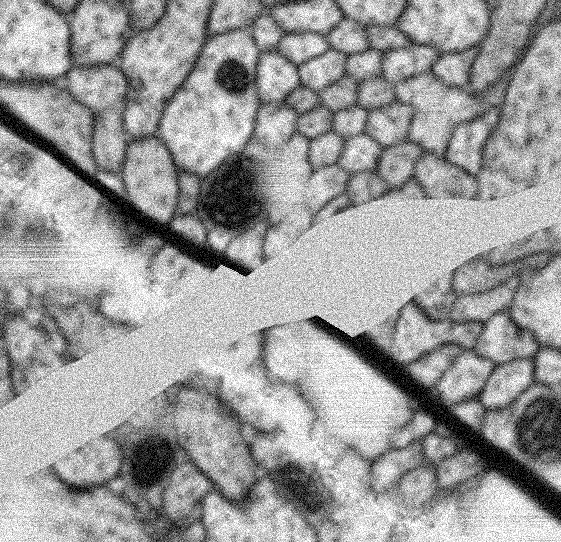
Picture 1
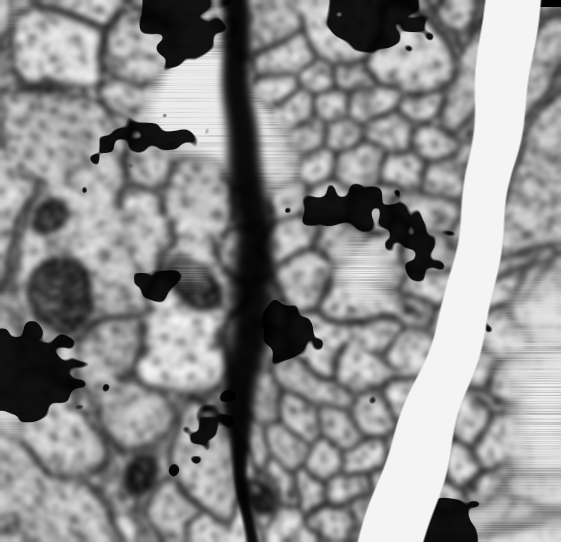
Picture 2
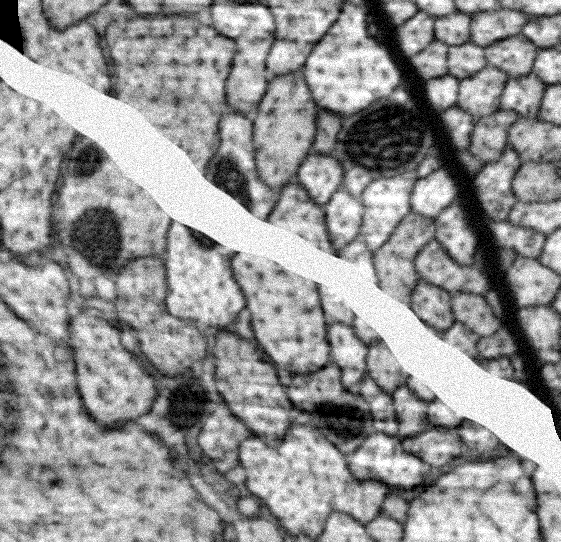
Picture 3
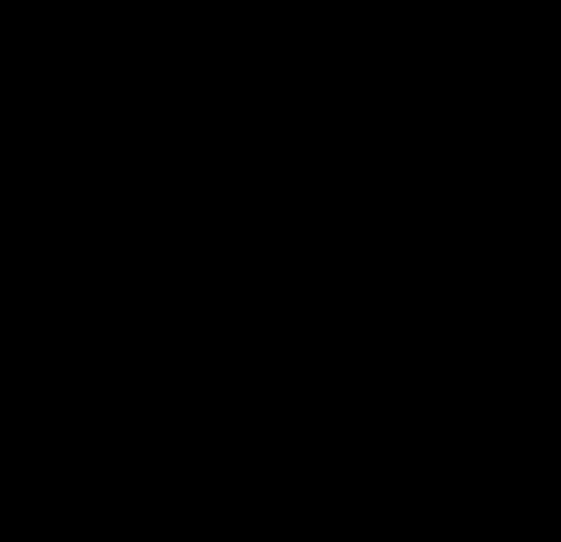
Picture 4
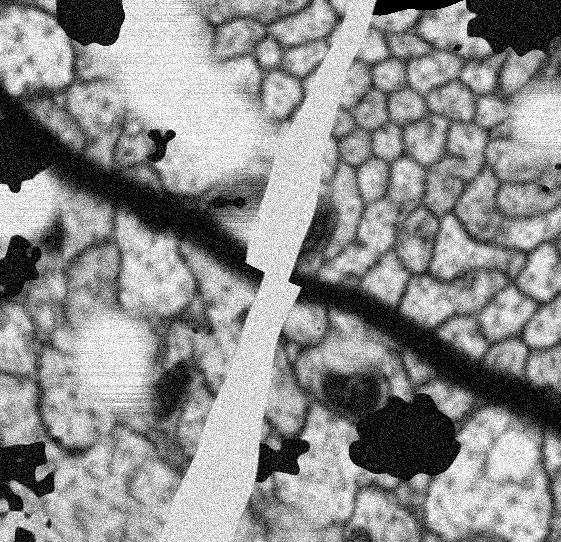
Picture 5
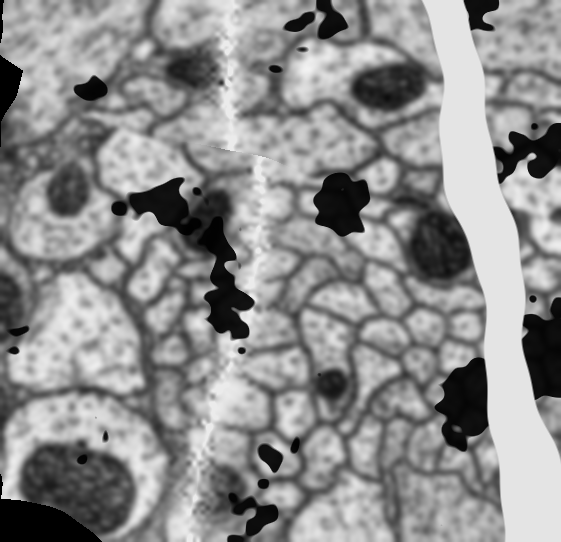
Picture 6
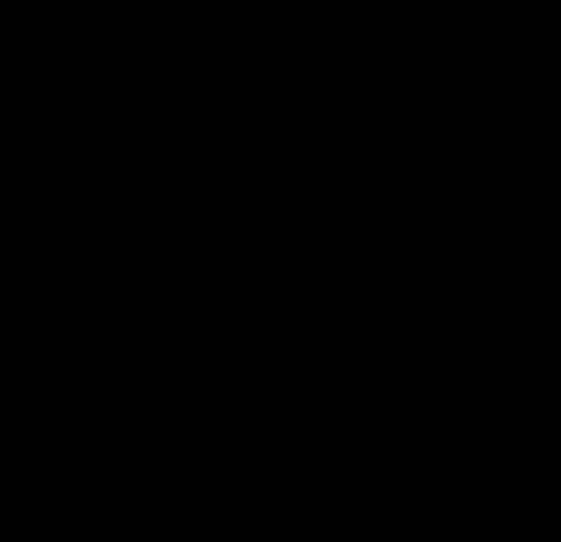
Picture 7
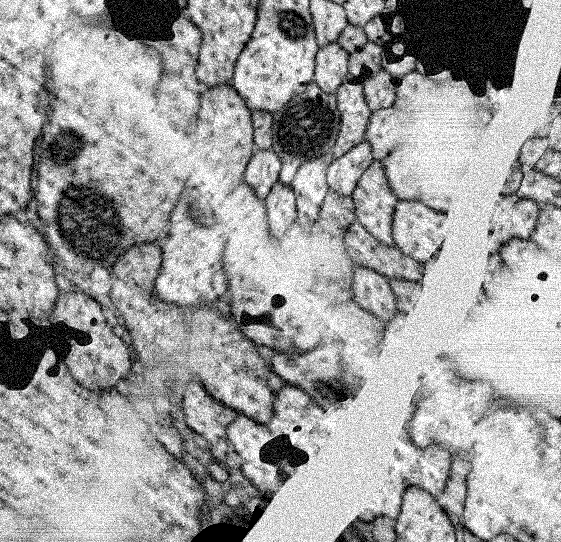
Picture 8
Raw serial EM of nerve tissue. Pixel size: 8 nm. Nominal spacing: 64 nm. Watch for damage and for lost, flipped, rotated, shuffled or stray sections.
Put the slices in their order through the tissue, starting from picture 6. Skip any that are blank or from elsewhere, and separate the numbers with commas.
6, 5, 1, 3, 2, 8

